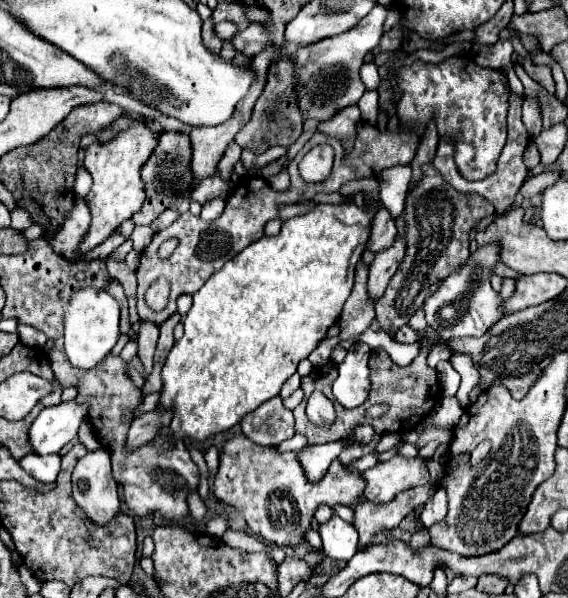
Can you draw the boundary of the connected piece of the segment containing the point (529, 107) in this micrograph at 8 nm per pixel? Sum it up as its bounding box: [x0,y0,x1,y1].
[522,99,543,142]

